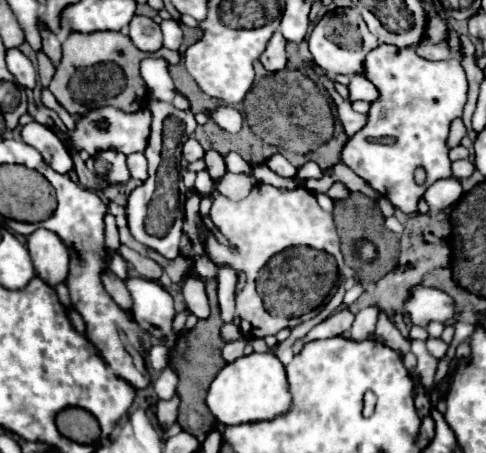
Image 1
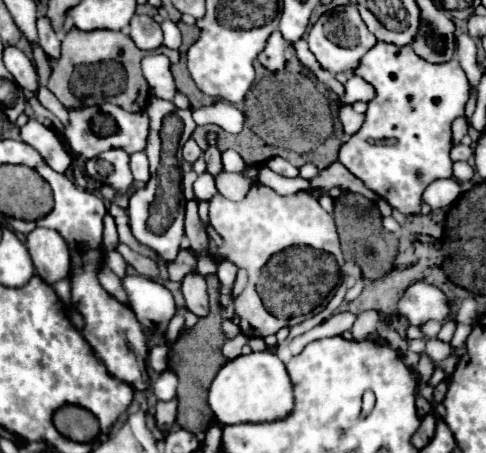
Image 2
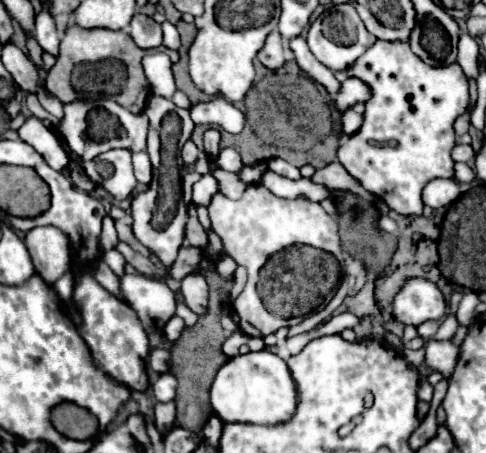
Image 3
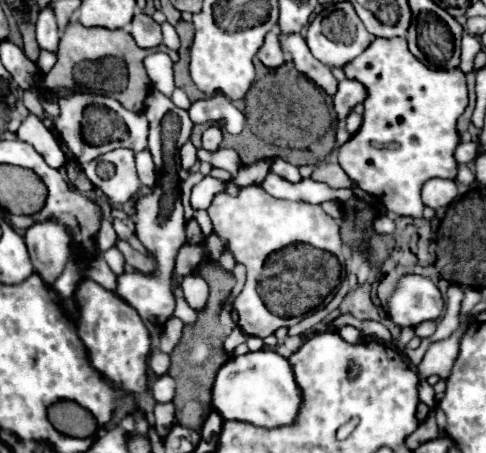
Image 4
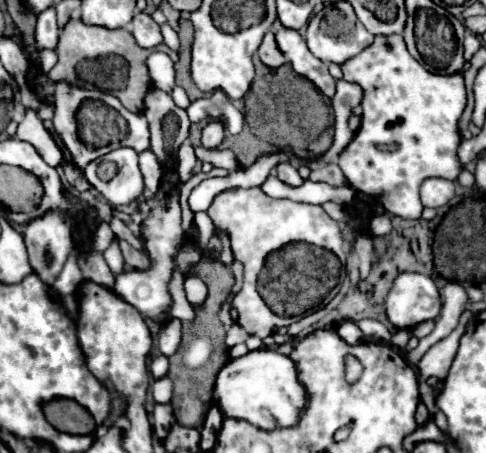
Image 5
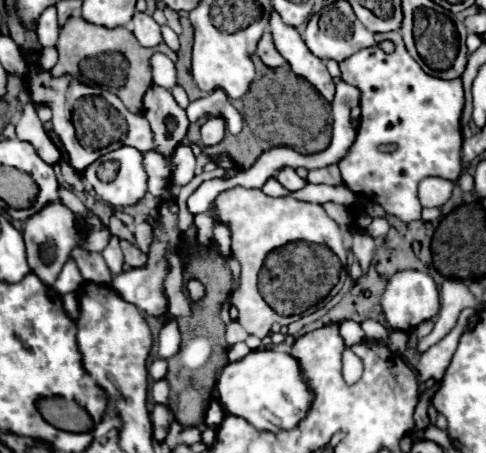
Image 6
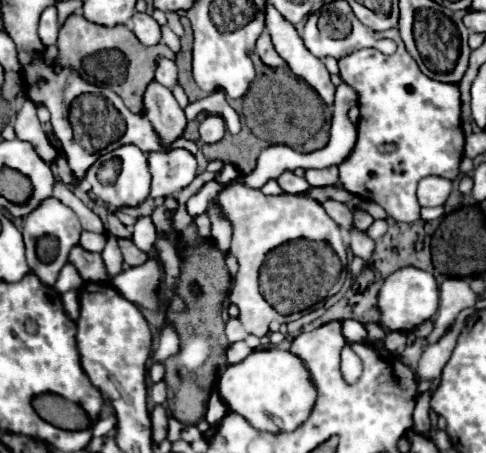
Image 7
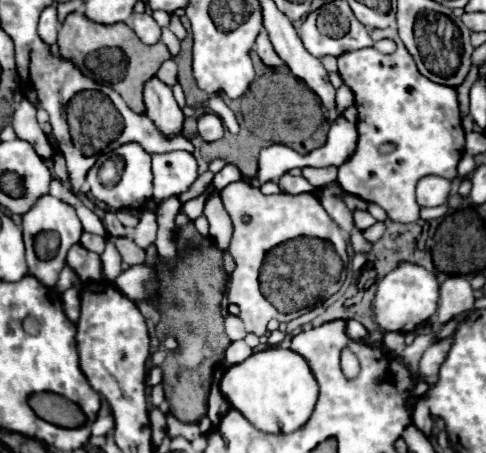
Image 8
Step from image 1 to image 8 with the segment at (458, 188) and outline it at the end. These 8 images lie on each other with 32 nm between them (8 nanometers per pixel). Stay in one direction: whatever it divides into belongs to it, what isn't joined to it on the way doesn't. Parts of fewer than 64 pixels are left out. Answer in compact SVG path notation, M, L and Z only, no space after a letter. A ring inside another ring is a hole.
M426 176L418 182L416 198L420 206L440 206L446 204L450 192L450 182L440 176Z

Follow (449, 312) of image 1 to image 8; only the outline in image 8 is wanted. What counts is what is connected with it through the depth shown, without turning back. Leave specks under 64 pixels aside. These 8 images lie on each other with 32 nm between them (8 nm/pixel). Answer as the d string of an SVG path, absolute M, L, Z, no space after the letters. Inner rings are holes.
M400 264L390 274L386 274L380 284L372 304L374 322L384 332L414 332L422 326L438 308L438 280L432 272L418 264Z

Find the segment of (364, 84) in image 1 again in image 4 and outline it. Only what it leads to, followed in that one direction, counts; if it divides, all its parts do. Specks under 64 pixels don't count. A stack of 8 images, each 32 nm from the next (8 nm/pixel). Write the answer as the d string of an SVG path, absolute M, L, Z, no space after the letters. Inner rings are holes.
M342 80L338 86L338 92L334 96L334 110L338 114L338 132L336 132L336 140L338 146L342 146L350 134L344 128L344 118L346 114L356 106L364 102L364 96L368 96L368 92L364 92L364 86L358 80Z

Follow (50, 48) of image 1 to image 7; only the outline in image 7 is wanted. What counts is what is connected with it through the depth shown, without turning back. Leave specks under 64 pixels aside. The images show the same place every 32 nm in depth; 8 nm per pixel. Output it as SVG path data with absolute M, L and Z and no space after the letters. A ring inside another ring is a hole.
M48 6L42 16L40 16L40 24L38 24L38 36L42 40L44 46L52 46L56 44L58 38L58 20L56 20L56 6Z

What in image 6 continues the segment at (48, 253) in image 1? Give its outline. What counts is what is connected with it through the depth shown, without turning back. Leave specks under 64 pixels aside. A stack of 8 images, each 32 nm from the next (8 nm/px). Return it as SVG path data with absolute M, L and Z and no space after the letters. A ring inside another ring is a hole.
M50 204L50 206L46 206L42 212L30 216L30 218L24 222L24 232L22 232L22 234L24 234L26 252L28 252L28 264L30 264L32 272L34 272L38 278L42 278L44 284L52 286L52 284L56 282L62 266L66 264L72 248L78 246L80 226L78 226L76 214L74 214L70 208L62 206L62 204ZM46 242L50 242L50 244L54 246L54 260L48 262L48 264L42 262L42 258L40 258L40 246L46 244Z

